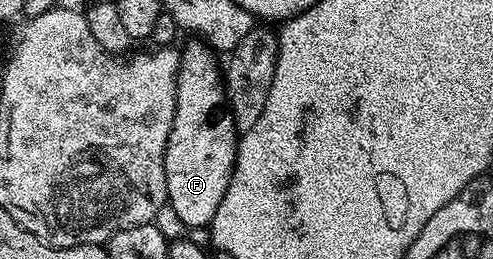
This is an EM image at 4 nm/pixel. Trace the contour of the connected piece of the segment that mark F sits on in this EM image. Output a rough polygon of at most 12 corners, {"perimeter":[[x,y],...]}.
{"perimeter":[[180,49],[167,203],[208,229],[237,165],[218,53]]}

